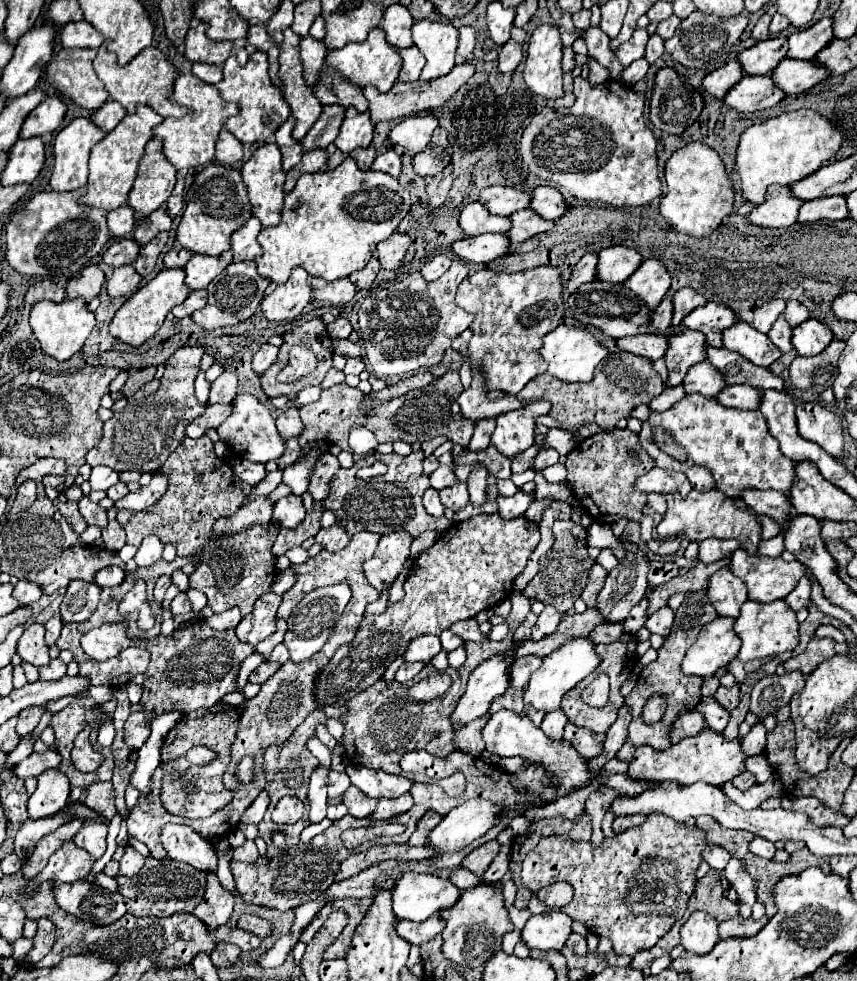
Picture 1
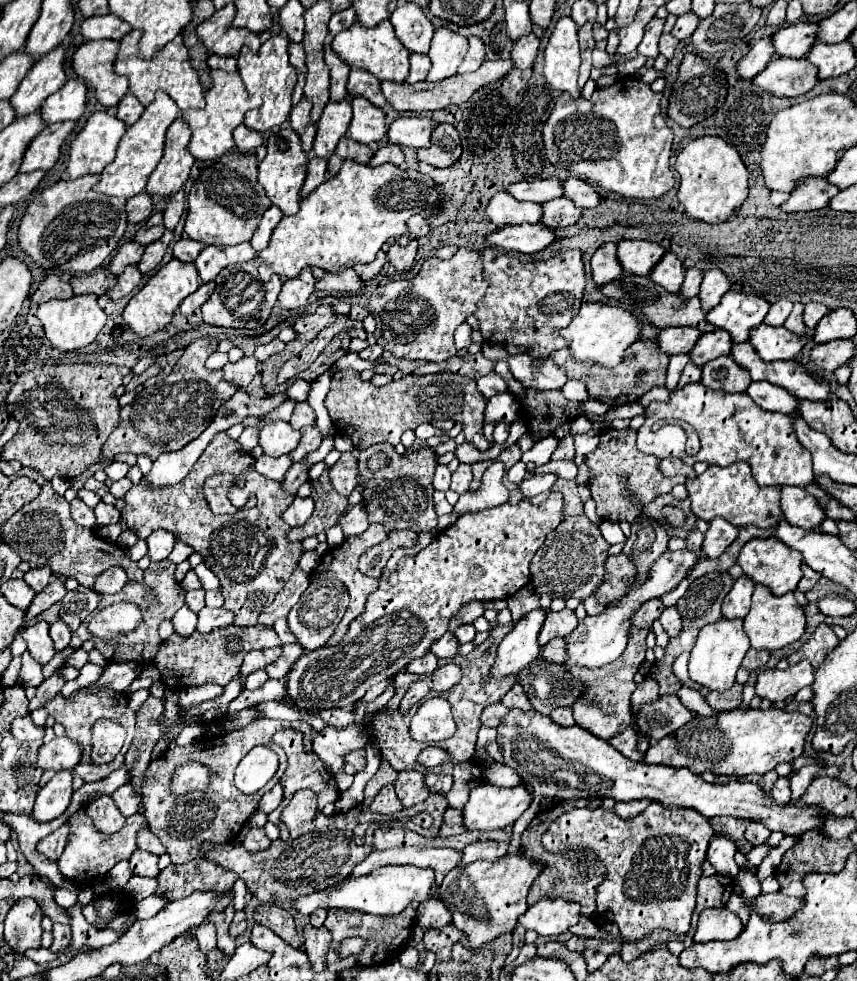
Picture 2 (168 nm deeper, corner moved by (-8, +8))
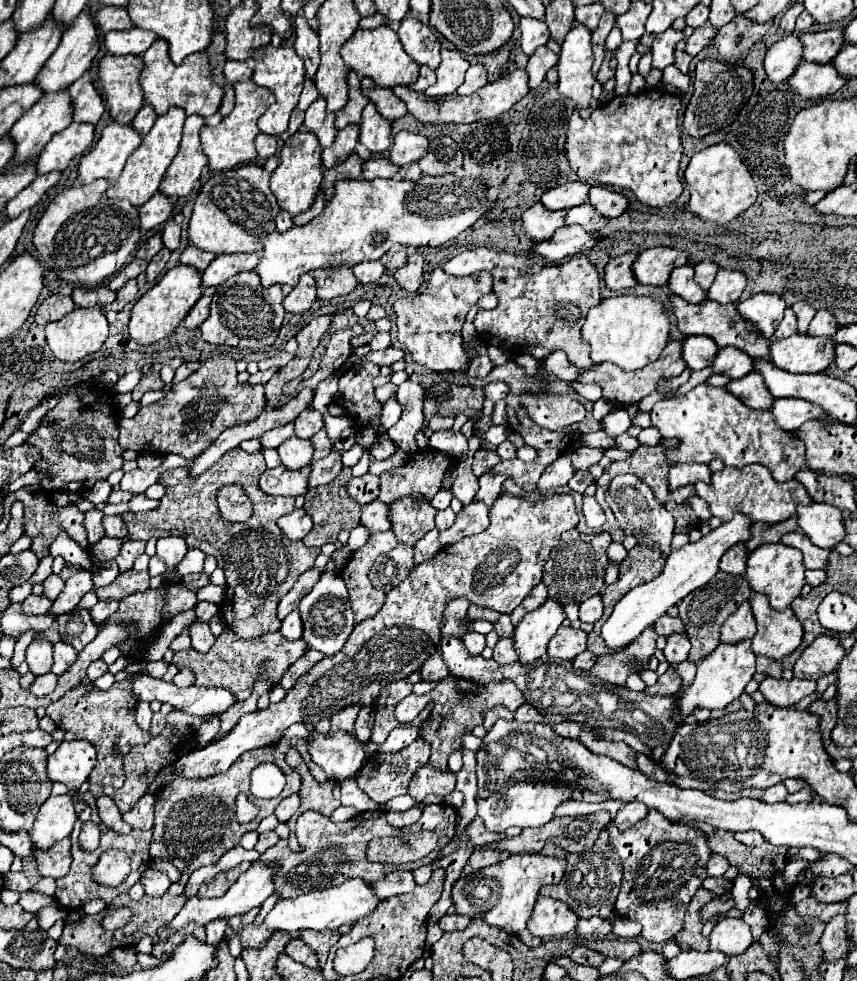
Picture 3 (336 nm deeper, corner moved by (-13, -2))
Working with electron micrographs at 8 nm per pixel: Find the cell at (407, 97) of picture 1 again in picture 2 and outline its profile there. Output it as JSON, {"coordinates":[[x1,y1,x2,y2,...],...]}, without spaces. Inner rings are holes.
{"coordinates":[[485,60,481,64,481,68,471,72,471,74,455,74,455,76,445,78,441,82,419,82,419,84,381,82,381,90,383,90,387,102,391,104,393,110,399,110,399,112,435,112,435,110,443,110,451,104,467,102,473,96,473,92,485,88,491,82,497,82,497,80,505,78,511,68,513,68,511,60,493,60,493,62]]}

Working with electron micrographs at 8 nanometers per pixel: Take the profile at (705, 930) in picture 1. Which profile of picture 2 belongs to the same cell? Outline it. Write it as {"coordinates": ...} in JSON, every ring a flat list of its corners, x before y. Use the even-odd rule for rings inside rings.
{"coordinates":[[707,908,699,916,697,932,693,936,695,942,711,942,711,940,733,940,743,932,743,924,737,914,727,908]]}

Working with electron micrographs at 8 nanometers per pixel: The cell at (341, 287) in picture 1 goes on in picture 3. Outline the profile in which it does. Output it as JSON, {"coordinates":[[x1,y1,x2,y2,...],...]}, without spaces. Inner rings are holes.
{"coordinates":[[320,268,312,272,312,276,316,280,318,298,322,300,346,296,358,286,358,280,350,268]]}

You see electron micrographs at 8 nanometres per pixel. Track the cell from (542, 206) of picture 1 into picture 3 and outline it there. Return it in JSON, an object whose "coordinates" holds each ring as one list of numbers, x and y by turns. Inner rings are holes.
{"coordinates":[[590,186,588,204,592,204,596,212,602,214,604,218,616,218,628,208,628,198,602,186]]}

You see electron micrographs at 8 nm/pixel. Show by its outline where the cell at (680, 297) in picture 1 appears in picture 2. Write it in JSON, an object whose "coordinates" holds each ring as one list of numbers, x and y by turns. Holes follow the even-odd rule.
{"coordinates":[[717,268,715,270,705,270,703,282,701,282,701,292,699,292,703,308,705,310,715,308,721,302,721,296,729,288,731,288,731,282,729,282,729,278,721,270,717,270]]}

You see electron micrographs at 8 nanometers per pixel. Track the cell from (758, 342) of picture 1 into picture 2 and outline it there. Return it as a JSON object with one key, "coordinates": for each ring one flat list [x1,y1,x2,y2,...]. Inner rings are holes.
{"coordinates":[[761,324,759,328,753,328,749,342,763,360,773,362,773,360,793,360,803,350,807,340,809,340,807,334,795,334,783,326,775,328]]}

